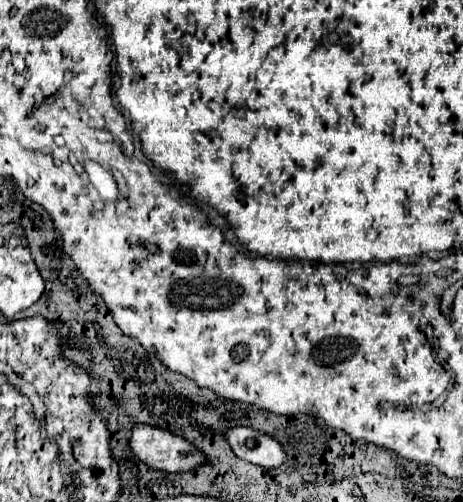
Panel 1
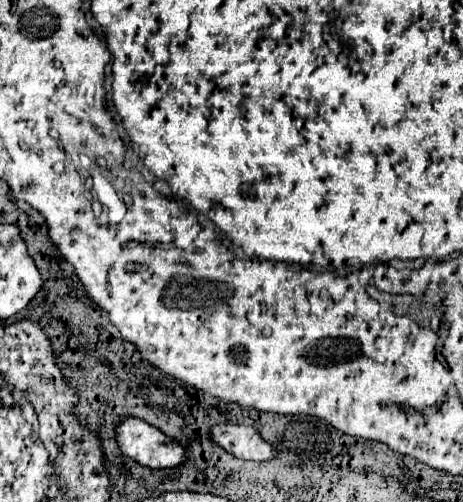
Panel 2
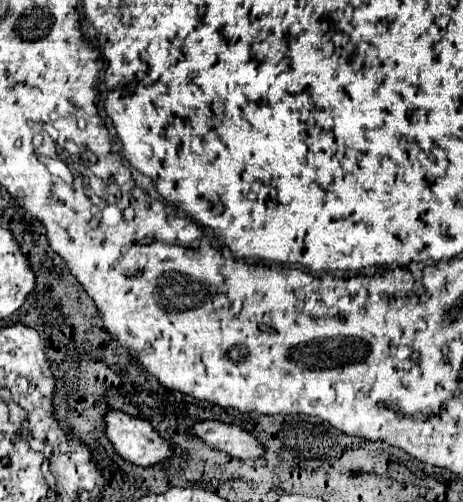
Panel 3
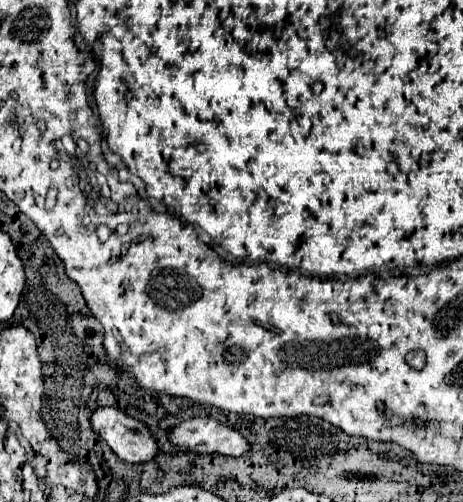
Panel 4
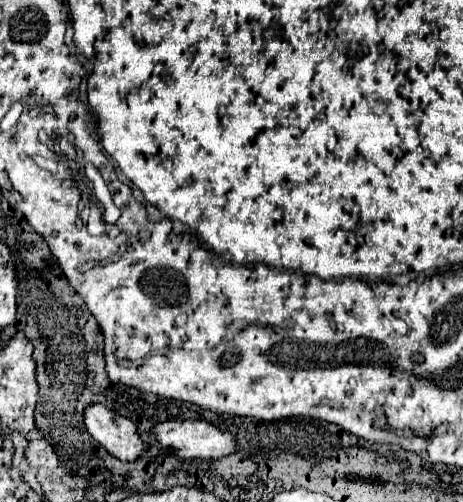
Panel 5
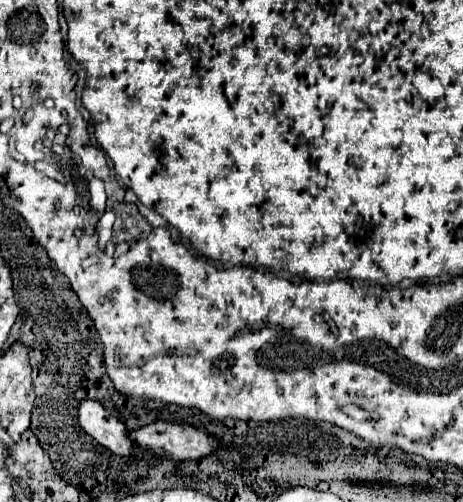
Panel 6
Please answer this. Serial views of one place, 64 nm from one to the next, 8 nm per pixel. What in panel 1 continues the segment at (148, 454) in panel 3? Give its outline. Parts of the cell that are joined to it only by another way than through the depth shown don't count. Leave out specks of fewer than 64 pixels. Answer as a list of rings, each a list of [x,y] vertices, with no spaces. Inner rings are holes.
[[[156,426],[132,428],[130,446],[144,464],[162,472],[188,472],[208,462],[208,456],[188,440]]]

